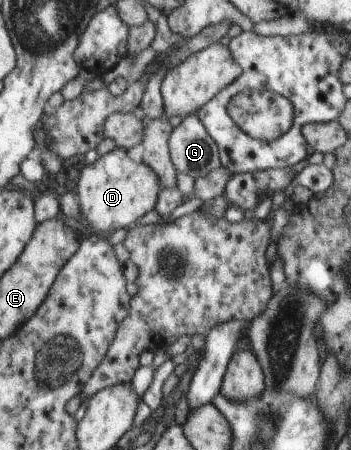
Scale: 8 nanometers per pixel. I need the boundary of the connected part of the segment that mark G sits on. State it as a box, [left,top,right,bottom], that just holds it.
[169,113,222,178]

